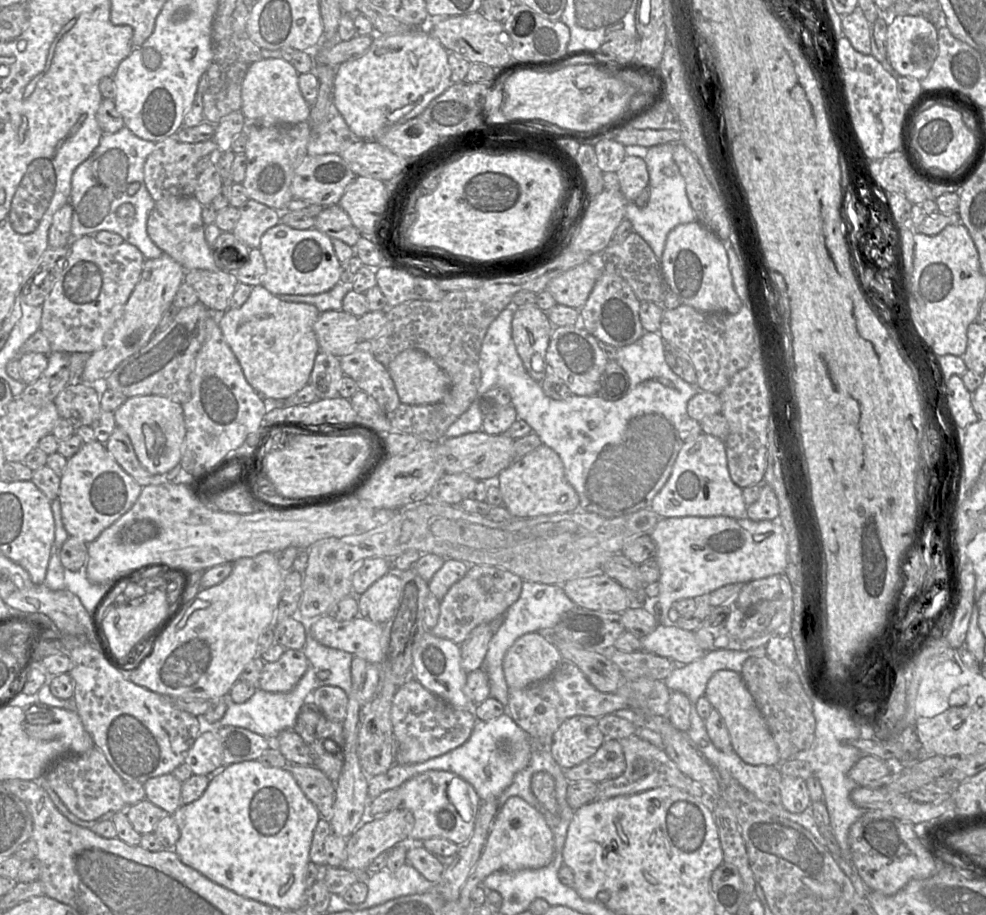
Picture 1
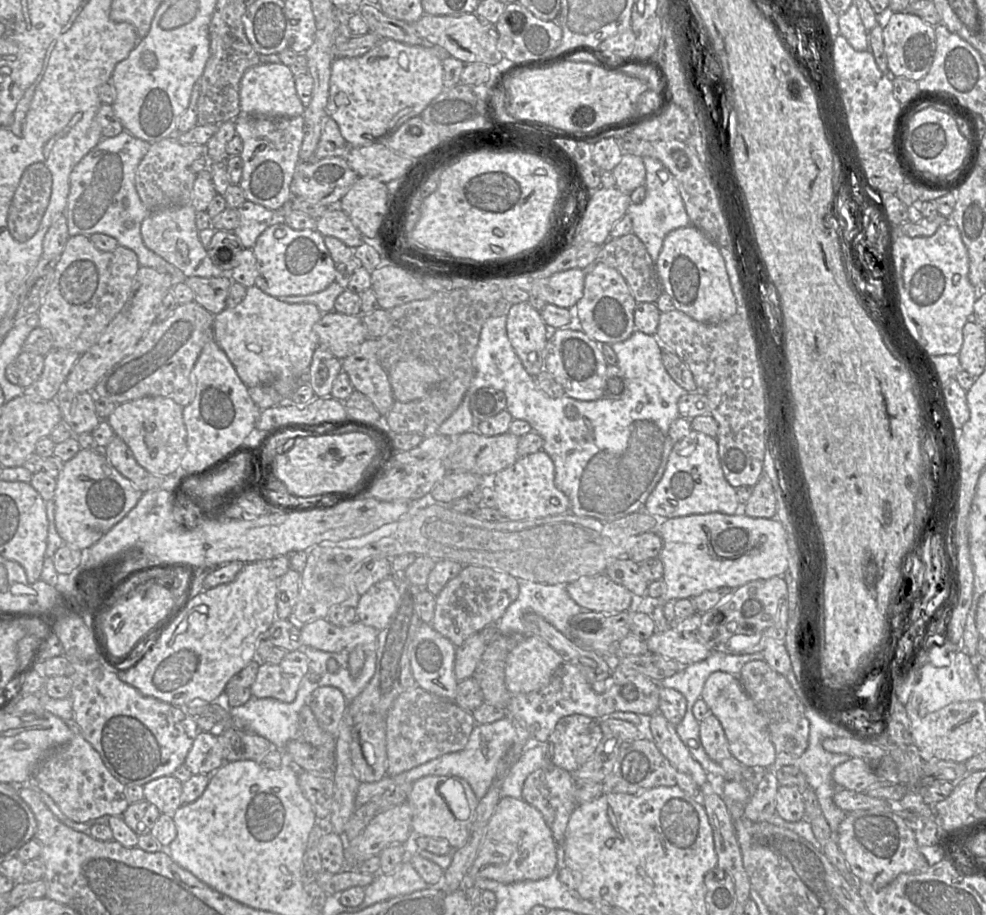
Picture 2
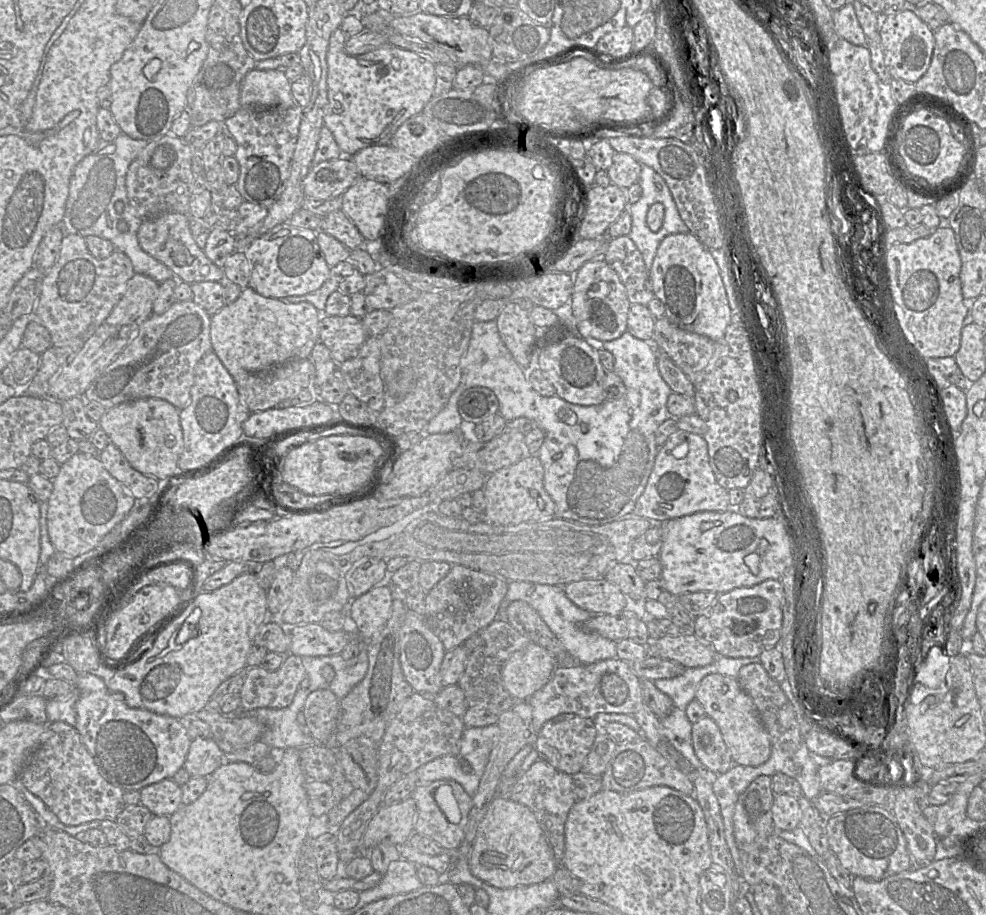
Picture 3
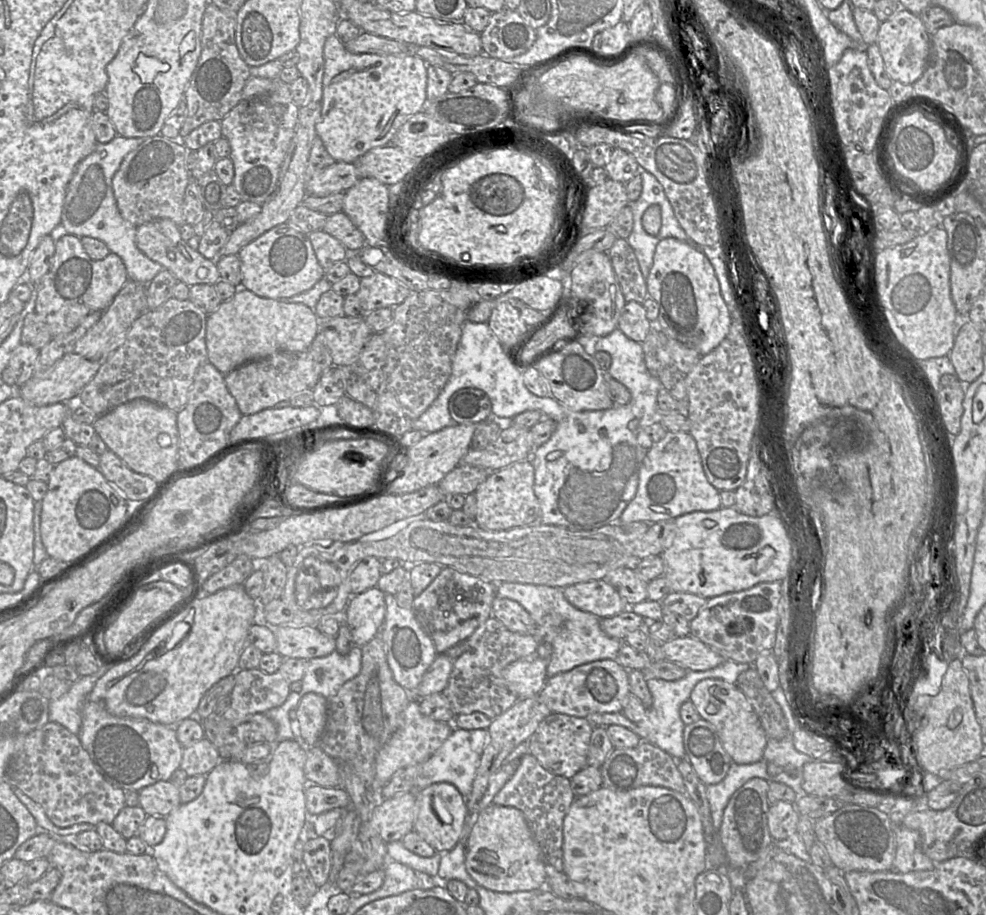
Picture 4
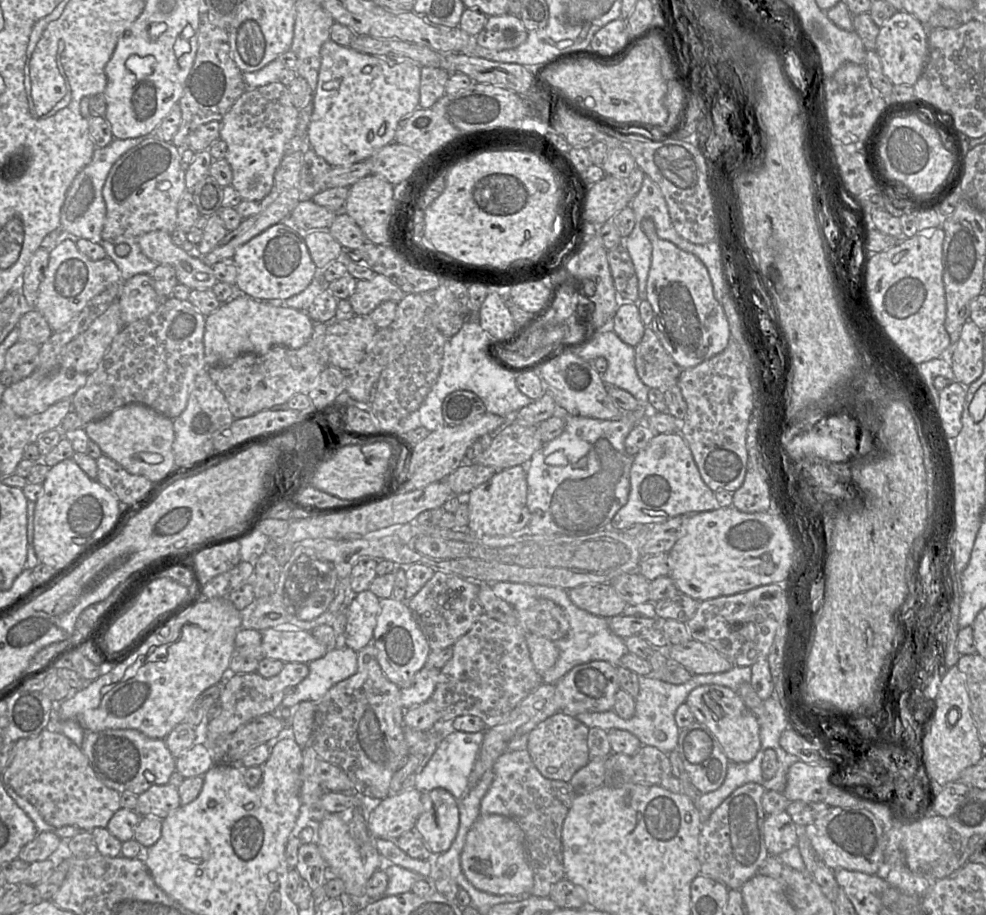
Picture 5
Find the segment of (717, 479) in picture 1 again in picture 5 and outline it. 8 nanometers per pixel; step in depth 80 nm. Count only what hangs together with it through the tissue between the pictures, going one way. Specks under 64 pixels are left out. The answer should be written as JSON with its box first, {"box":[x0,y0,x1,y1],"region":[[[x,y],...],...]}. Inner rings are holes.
{"box":[610,433,719,529],"region":[[[678,433],[656,434],[635,456],[630,470],[627,503],[616,513],[610,525],[625,529],[635,524],[655,524],[672,517],[719,509],[713,492],[703,481],[692,452]]]}

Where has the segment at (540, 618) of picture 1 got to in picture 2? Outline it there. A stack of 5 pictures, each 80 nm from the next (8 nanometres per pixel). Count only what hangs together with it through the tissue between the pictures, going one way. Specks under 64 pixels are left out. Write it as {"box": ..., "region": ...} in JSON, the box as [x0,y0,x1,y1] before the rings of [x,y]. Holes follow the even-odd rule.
{"box":[496,579,591,637],"region":[[[518,579],[519,595],[517,599],[507,608],[503,616],[496,622],[497,629],[503,635],[521,634],[524,635],[524,628],[521,617],[526,612],[535,612],[553,625],[565,636],[570,637],[570,619],[582,612],[591,611],[579,606],[567,593],[566,585],[542,584],[526,579]]]}

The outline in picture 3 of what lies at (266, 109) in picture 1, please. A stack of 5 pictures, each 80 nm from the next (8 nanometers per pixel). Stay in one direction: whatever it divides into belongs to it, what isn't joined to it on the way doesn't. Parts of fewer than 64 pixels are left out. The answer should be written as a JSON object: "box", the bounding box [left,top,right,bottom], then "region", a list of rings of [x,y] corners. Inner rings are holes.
{"box":[240,69,296,107],"region":[[[283,69],[249,71],[240,89],[241,106],[292,107],[296,105]]]}

